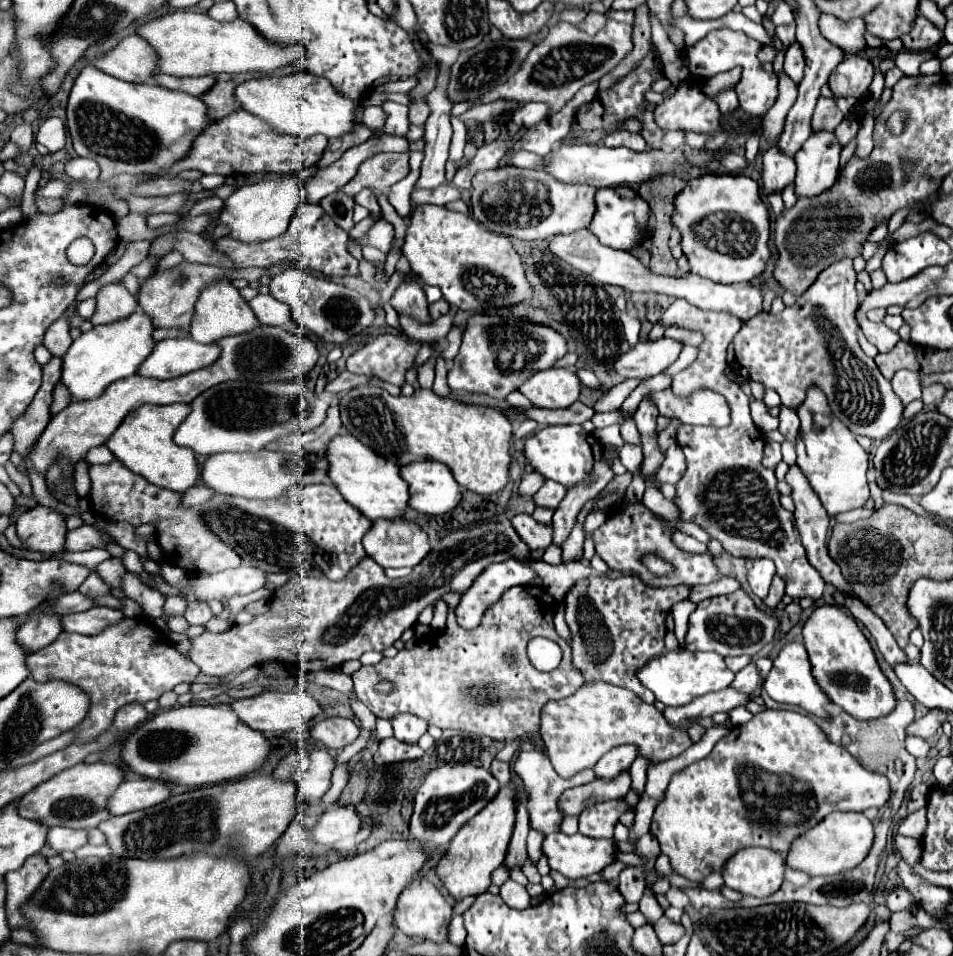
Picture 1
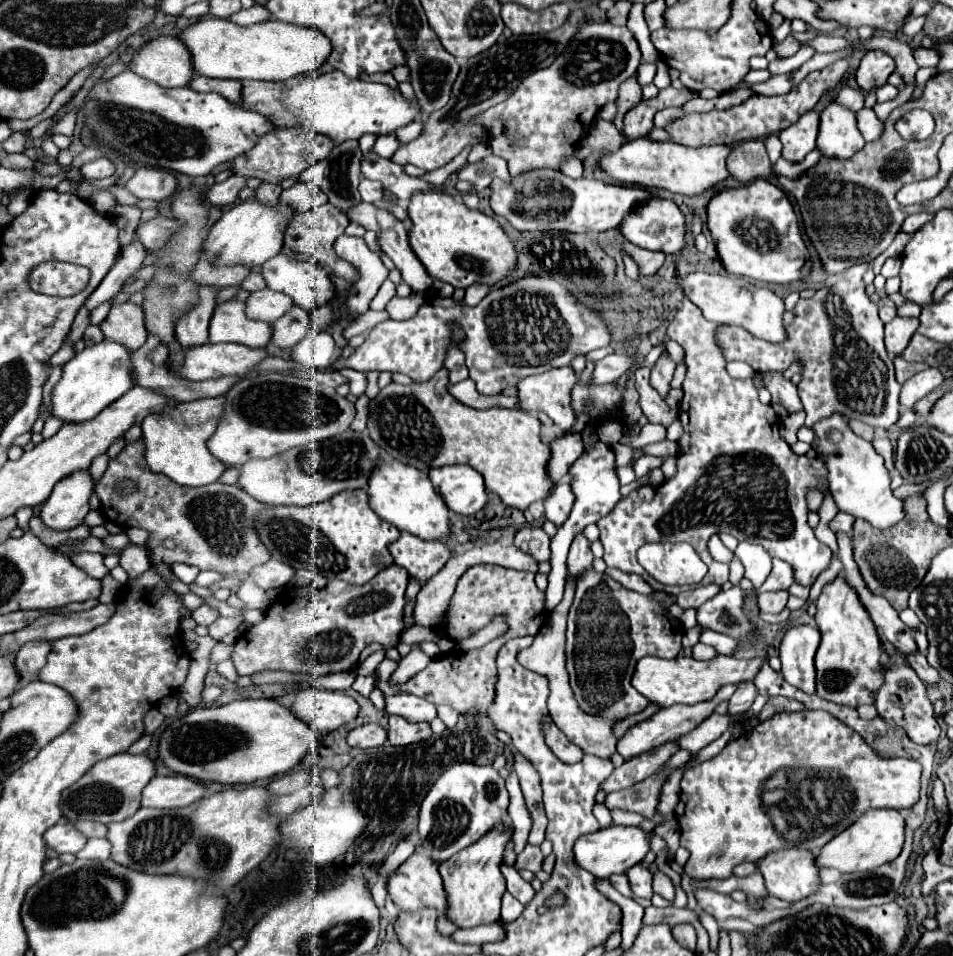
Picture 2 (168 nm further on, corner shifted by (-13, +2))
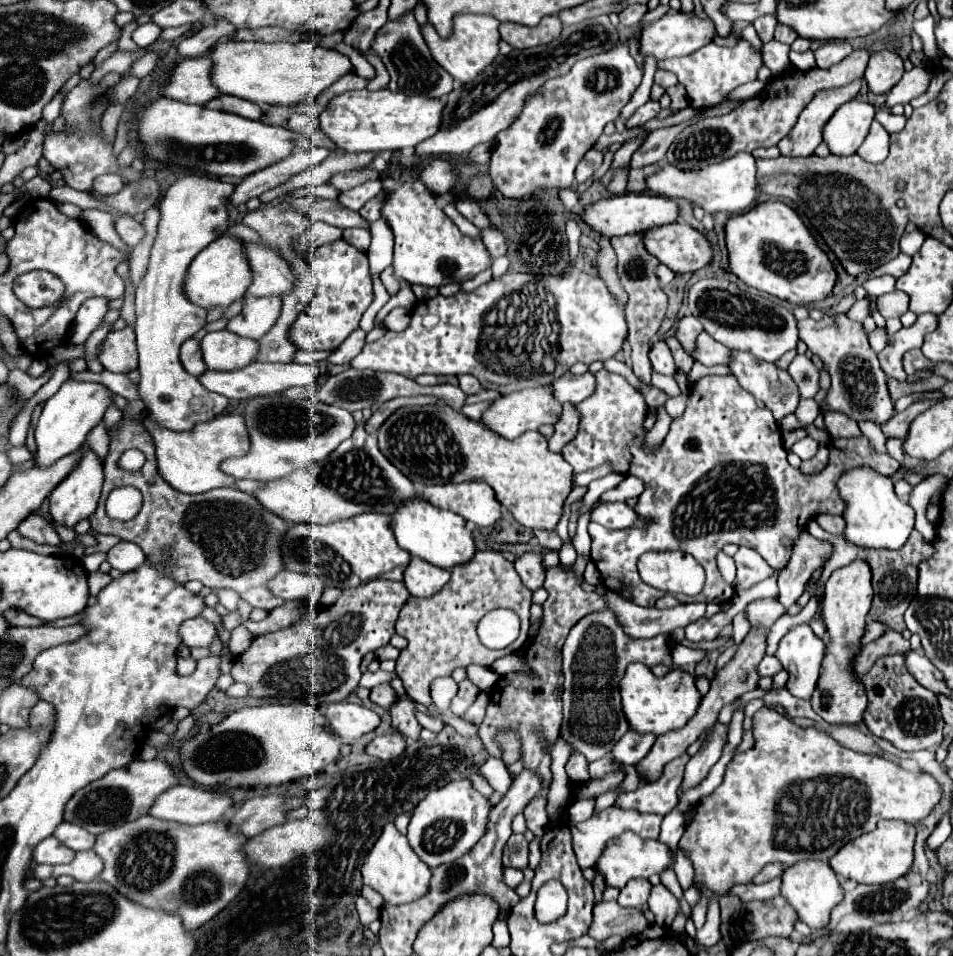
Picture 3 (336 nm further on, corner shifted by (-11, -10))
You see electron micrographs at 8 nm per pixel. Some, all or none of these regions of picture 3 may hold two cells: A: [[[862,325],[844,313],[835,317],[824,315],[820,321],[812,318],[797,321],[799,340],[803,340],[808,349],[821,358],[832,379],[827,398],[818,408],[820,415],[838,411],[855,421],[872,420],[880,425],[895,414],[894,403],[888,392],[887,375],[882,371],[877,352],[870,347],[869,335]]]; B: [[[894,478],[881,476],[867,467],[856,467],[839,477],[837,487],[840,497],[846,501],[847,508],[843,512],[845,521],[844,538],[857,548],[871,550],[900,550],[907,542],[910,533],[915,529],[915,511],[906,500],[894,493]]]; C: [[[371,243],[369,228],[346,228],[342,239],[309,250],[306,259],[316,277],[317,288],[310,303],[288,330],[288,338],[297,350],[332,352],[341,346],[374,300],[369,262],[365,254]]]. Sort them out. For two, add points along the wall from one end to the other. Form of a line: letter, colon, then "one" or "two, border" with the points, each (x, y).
A: one
B: one
C: two, border (342, 239), (354, 246), (365, 252)

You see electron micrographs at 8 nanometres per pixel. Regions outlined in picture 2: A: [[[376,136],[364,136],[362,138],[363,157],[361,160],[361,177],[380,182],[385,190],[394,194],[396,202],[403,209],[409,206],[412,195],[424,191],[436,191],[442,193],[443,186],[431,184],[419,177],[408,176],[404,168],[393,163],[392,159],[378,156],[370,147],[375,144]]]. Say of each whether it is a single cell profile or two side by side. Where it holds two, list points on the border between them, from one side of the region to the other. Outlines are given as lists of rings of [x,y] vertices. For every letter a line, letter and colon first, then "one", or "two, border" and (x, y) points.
A: one

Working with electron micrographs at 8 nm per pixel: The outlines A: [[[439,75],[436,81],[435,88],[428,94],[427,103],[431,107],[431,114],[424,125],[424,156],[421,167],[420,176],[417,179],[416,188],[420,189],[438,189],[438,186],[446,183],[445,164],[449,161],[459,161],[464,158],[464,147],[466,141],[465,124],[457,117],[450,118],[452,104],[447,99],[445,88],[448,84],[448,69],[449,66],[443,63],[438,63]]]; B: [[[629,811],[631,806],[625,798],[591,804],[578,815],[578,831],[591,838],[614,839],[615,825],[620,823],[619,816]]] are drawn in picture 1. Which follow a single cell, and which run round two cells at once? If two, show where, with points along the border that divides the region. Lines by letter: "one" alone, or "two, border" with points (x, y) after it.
A: two, border (450, 118), (452, 133), (449, 142), (448, 159)
B: one

